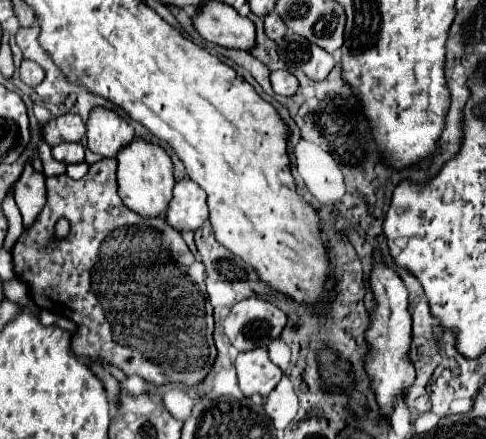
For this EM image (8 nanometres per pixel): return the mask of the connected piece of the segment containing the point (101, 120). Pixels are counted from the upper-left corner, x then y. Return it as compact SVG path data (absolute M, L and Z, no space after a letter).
M95 108L87 122L87 146L103 158L117 158L119 150L133 140L133 128L115 112Z

